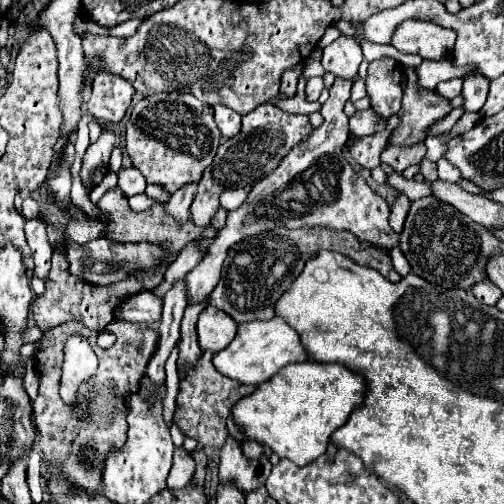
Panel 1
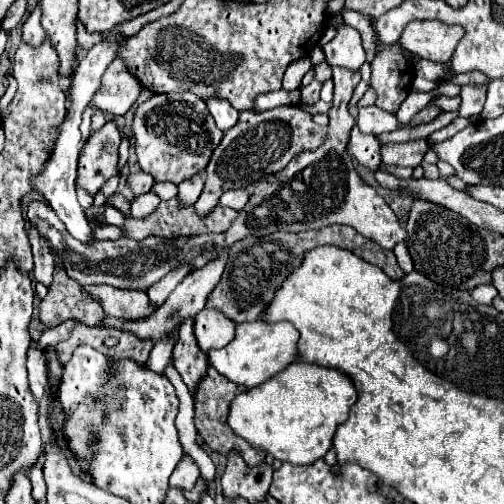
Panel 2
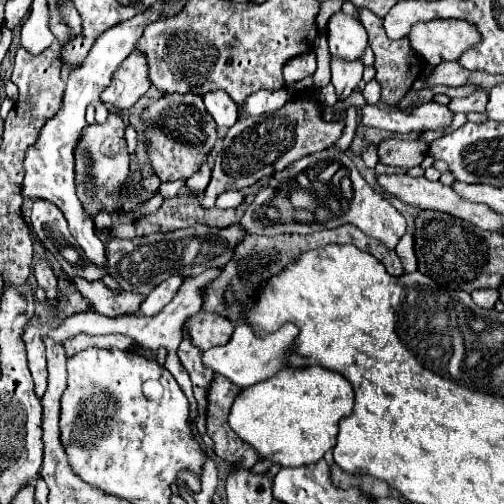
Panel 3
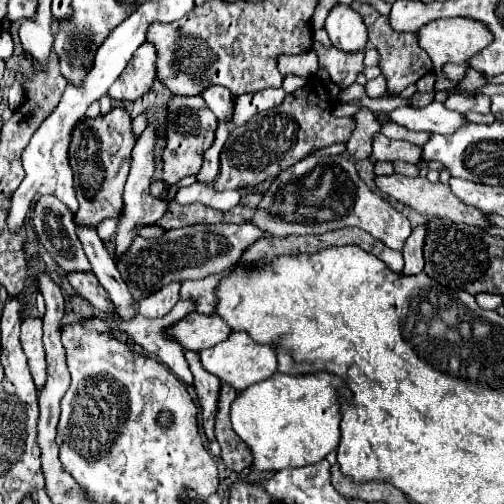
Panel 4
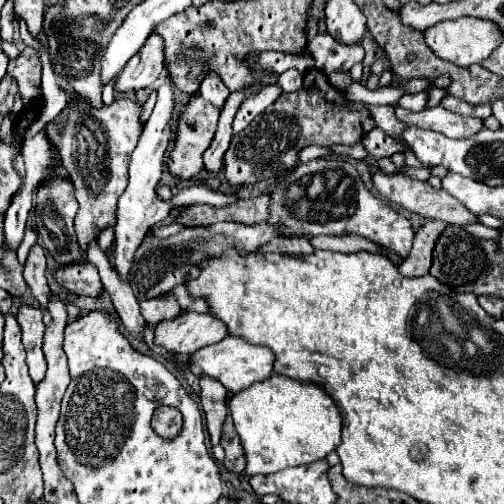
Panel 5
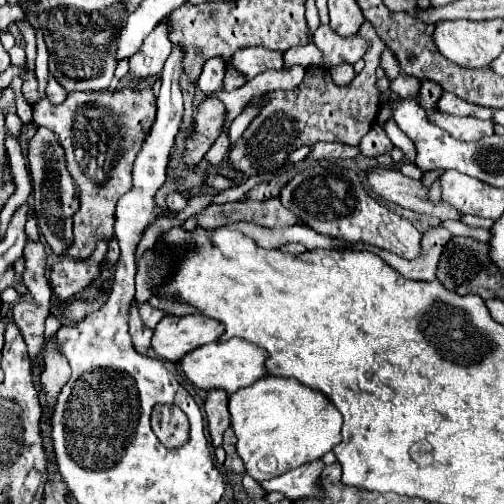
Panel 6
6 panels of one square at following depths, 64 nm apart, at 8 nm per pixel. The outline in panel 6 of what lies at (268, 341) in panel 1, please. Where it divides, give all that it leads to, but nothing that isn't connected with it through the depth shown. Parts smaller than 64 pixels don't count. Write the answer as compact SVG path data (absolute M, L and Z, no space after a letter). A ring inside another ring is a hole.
M232 338L228 342L212 342L212 344L194 348L180 360L180 368L186 374L186 378L204 392L224 390L228 394L234 394L236 390L254 384L256 380L260 380L266 374L266 368L264 368L266 356L268 354L262 348L258 348L256 344L252 344L244 338Z

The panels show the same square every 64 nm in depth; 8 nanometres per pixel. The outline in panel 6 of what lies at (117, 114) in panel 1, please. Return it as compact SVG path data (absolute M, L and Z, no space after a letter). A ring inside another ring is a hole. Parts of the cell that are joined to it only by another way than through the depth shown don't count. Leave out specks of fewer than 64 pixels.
M170 18L160 20L160 24L150 32L142 48L130 56L130 72L134 76L148 78L148 76L158 76L160 70L164 68L164 62L172 50L172 42L168 38L170 32Z

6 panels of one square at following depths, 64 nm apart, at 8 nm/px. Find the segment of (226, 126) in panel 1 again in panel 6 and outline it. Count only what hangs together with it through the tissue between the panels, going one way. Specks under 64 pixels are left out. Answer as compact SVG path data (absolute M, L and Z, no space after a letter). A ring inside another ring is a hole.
M214 56L210 60L206 60L206 64L202 66L202 74L198 80L198 88L208 96L212 92L218 92L222 88L222 78L226 74L224 68L224 60L222 56Z

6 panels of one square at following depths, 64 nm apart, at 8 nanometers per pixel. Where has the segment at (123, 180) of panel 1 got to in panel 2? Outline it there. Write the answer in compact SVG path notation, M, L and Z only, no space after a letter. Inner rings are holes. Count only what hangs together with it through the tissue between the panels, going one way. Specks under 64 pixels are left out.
M138 172L138 174L128 176L128 184L136 194L144 194L144 192L150 192L150 188L154 186L154 180L144 178L144 172Z

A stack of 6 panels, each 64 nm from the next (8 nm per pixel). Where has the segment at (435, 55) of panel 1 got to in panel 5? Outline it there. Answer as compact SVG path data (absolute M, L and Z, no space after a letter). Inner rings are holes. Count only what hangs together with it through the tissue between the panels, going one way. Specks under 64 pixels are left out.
M460 18L460 20L444 20L440 24L434 24L426 32L426 44L440 56L442 60L448 60L456 66L472 66L482 64L502 42L502 30L492 20L480 20L480 18Z

